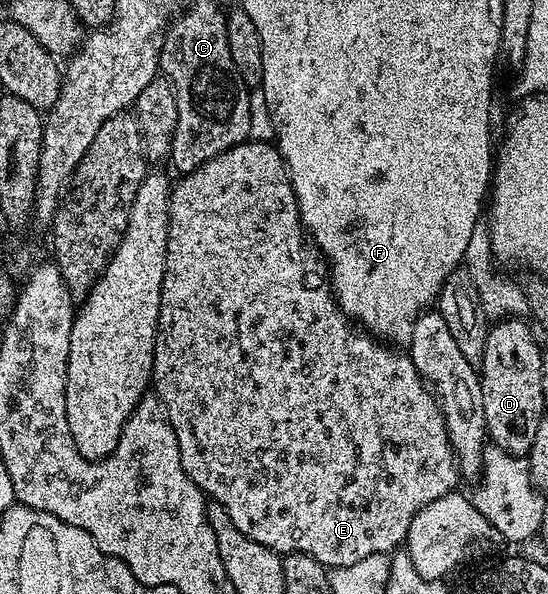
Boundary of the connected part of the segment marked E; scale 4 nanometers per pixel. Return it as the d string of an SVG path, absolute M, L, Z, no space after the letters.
M245 141L232 150L213 156L213 160L178 180L180 182L176 181L171 187L167 265L163 267L151 381L177 436L181 468L185 468L193 484L197 484L210 501L221 503L225 512L229 512L229 520L233 520L249 540L257 540L257 544L265 544L265 548L276 550L281 556L308 554L322 566L334 568L357 564L357 560L365 560L365 556L370 554L390 555L398 551L407 541L413 516L421 512L425 504L452 493L461 481L437 398L406 353L394 354L390 345L356 328L340 310L330 281L325 277L324 259L305 237L303 222L299 218L299 201L293 192L287 166L272 143Z

